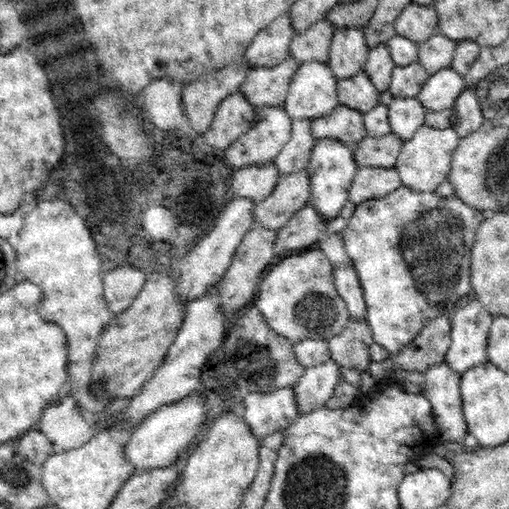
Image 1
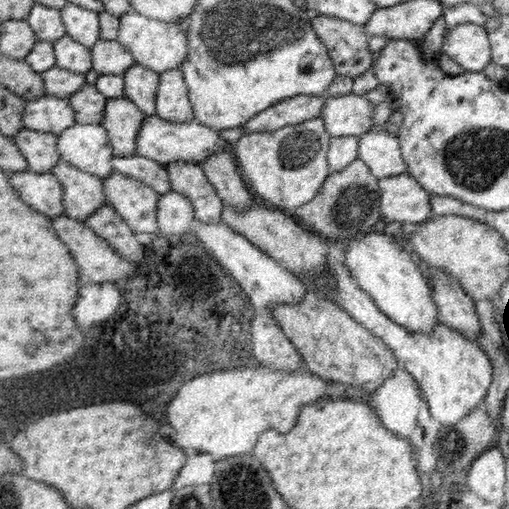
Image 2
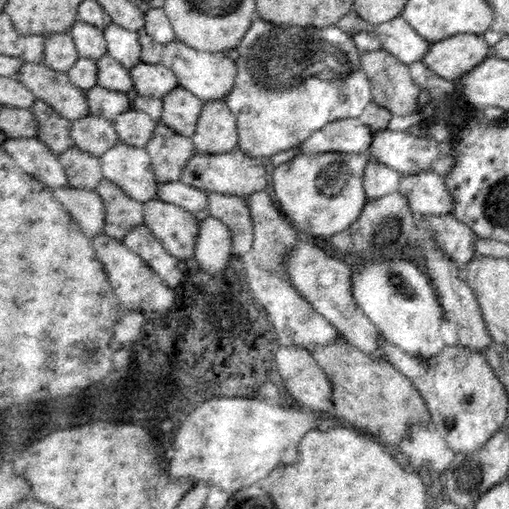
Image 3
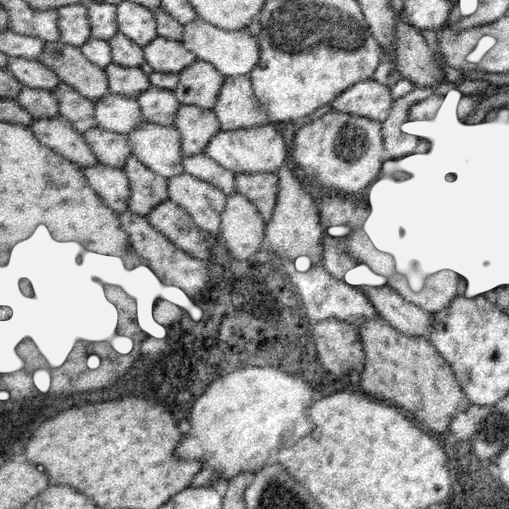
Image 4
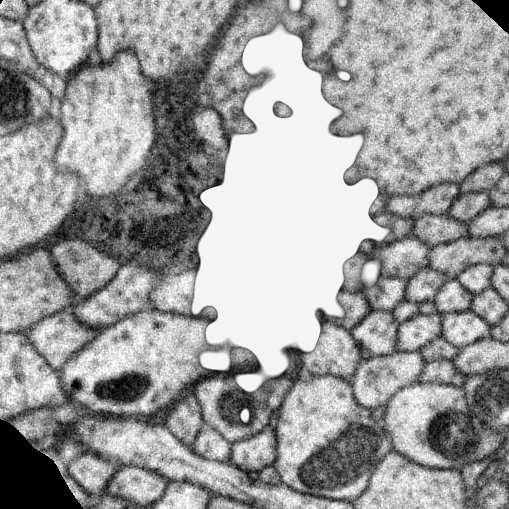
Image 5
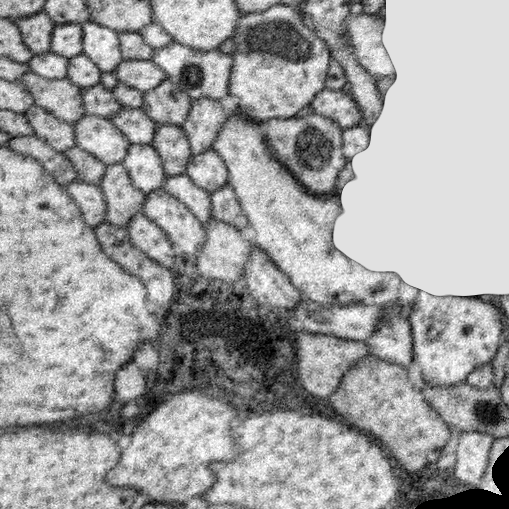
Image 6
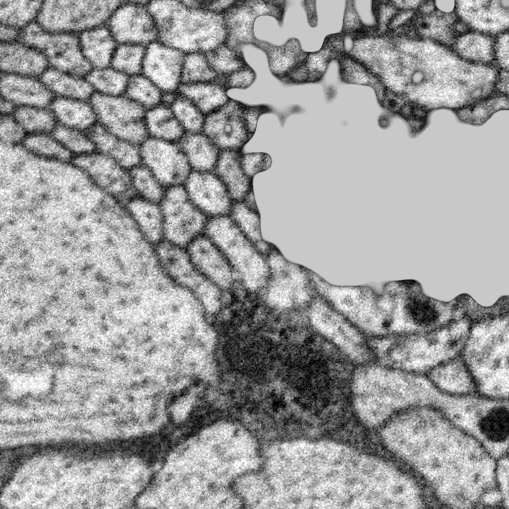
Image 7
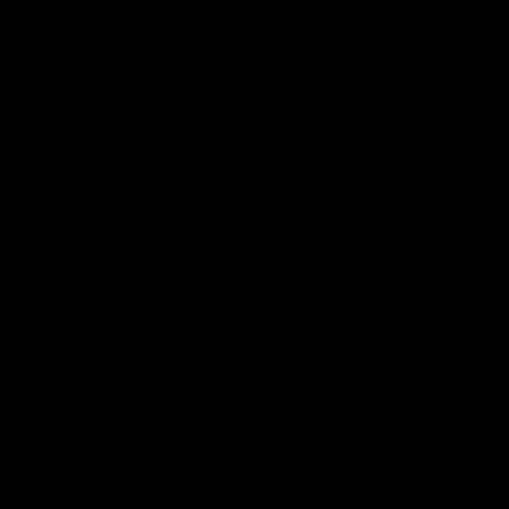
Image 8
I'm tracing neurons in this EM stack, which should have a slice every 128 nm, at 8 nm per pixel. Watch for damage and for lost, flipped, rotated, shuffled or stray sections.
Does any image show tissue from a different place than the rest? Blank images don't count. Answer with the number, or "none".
none

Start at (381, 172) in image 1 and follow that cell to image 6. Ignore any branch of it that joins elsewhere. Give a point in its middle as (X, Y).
(208, 117)

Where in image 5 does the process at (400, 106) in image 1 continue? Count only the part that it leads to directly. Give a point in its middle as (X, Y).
(412, 335)

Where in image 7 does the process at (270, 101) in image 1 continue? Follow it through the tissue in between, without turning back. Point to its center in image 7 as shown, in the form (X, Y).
(183, 221)

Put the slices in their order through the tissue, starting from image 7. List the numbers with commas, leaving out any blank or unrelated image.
7, 6, 5, 4, 3, 2, 1

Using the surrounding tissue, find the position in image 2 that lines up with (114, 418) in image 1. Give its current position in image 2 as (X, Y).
(399, 354)

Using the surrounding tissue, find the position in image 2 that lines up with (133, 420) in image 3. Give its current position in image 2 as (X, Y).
(112, 401)

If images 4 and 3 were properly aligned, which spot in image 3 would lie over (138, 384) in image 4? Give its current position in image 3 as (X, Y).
(112, 410)

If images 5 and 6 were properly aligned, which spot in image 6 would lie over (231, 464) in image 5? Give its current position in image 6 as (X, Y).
(356, 115)

